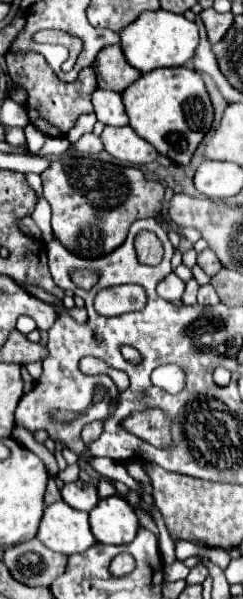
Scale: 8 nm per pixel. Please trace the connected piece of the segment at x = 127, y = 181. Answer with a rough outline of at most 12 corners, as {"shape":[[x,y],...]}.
{"shape":[[63,157],[41,173],[53,233],[81,257],[157,217],[165,185]]}

